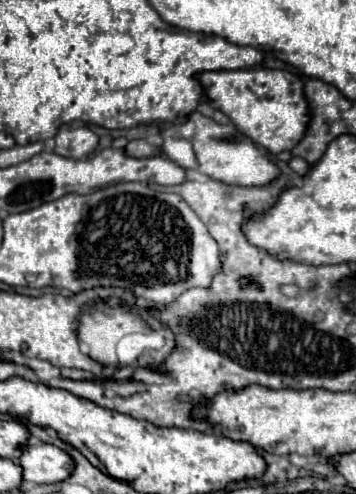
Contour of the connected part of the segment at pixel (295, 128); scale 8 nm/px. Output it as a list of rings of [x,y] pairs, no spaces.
[[[256,67],[256,69],[238,69],[238,71],[204,71],[204,73],[196,73],[196,79],[204,89],[206,101],[214,109],[226,113],[232,119],[232,123],[260,147],[278,155],[280,151],[290,151],[292,145],[300,141],[300,133],[304,133],[308,125],[308,105],[304,105],[304,83],[298,75],[286,69]]]

